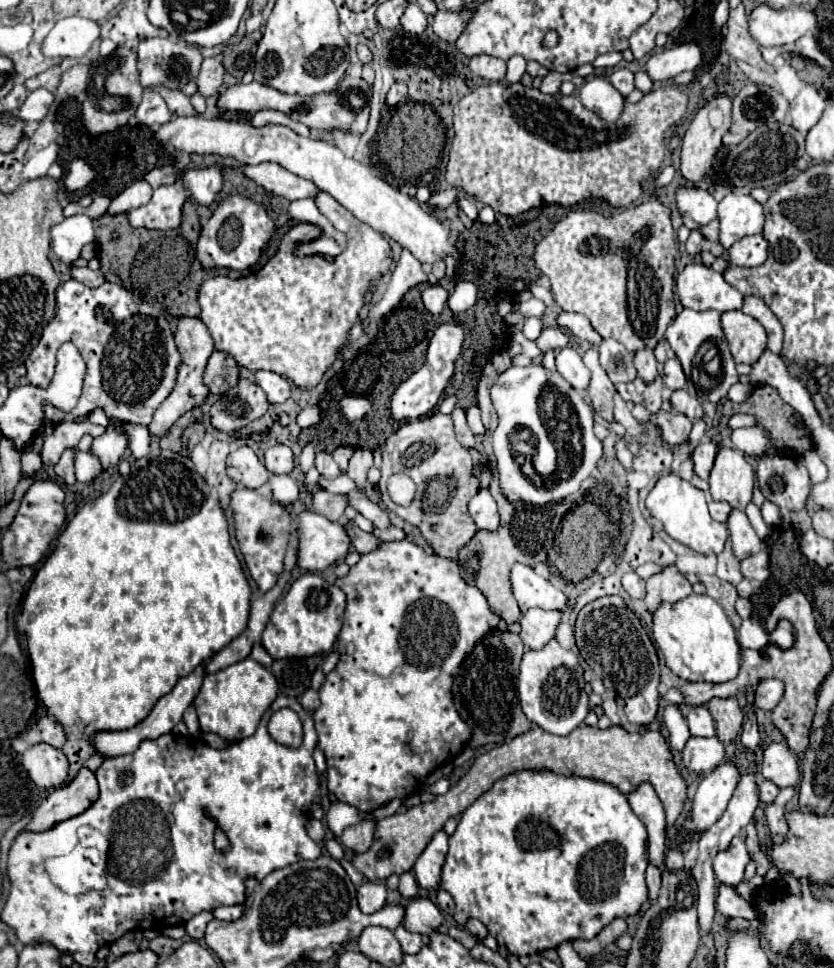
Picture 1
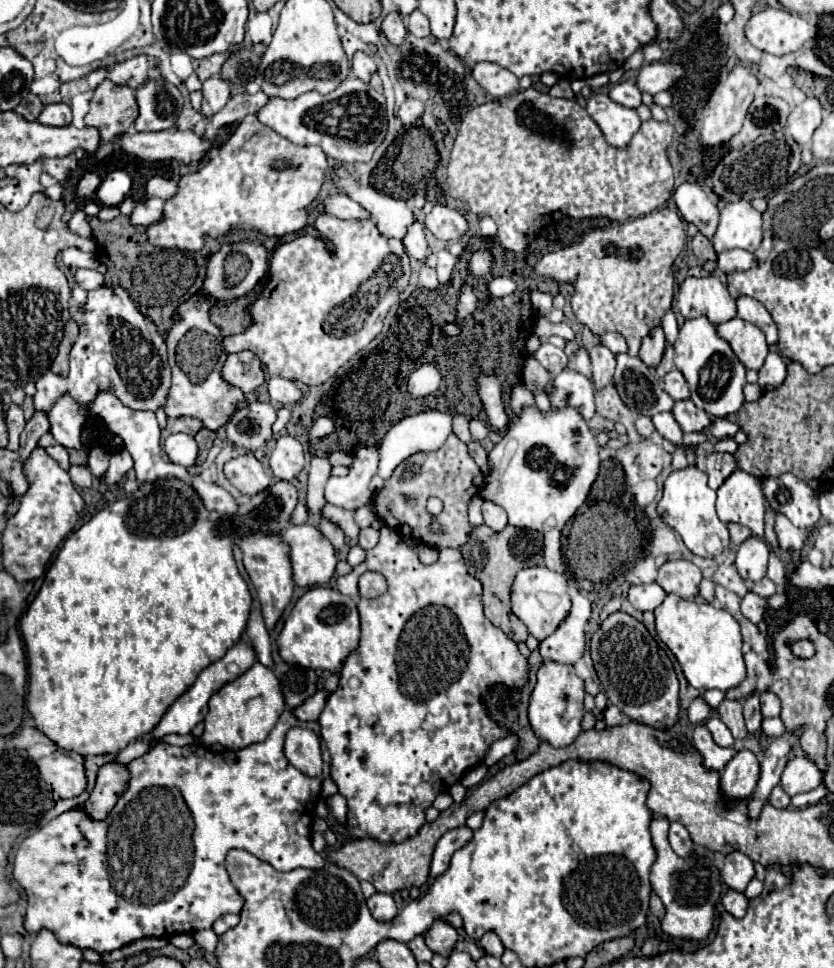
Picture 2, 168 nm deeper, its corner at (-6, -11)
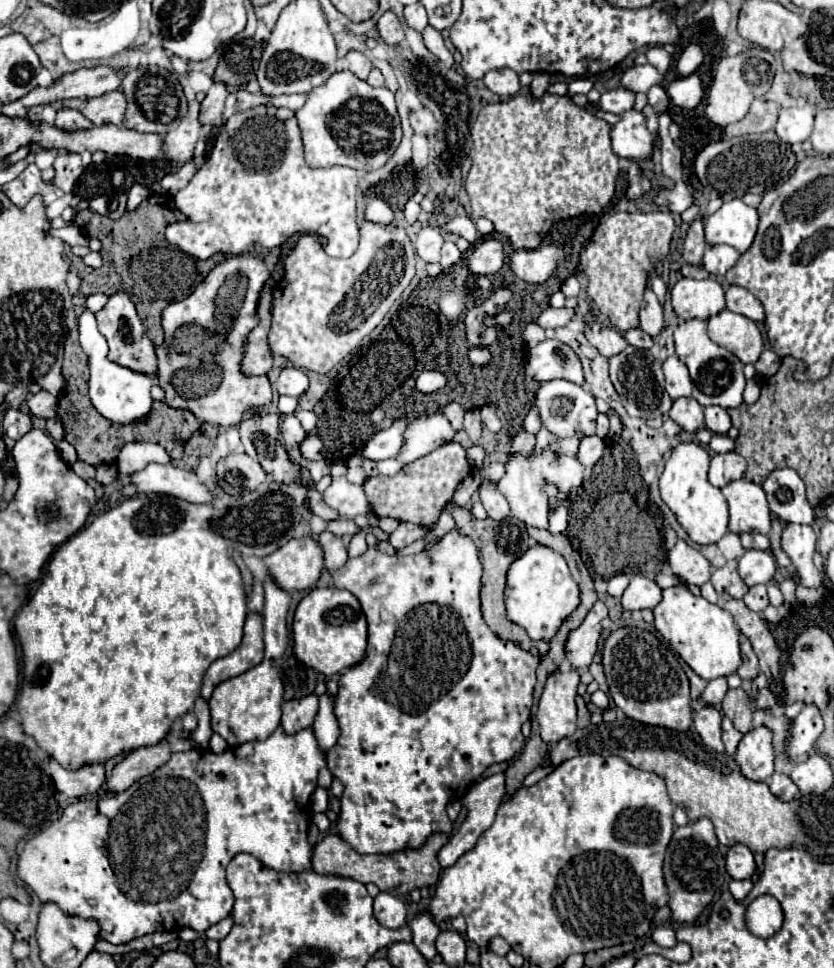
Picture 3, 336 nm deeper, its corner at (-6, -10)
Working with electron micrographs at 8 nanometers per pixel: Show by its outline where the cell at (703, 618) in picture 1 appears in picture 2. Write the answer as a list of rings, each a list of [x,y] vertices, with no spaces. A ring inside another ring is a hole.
[[[668,594],[666,600],[654,610],[656,632],[660,640],[678,658],[684,676],[698,690],[730,690],[746,678],[742,658],[742,636],[740,626],[728,610],[718,610],[712,604],[698,604],[694,600],[682,600],[680,596]]]

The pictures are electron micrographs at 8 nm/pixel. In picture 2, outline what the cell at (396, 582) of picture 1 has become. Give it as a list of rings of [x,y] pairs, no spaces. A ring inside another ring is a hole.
[[[382,526],[380,528],[380,540],[374,548],[366,550],[366,560],[358,566],[352,568],[350,574],[346,576],[338,576],[336,578],[336,586],[338,592],[350,596],[358,610],[360,610],[360,624],[362,624],[362,636],[360,636],[360,646],[358,650],[354,650],[346,662],[344,668],[340,672],[340,686],[336,692],[332,692],[328,696],[326,708],[320,714],[320,728],[322,728],[322,738],[326,740],[326,746],[332,754],[332,780],[336,782],[340,794],[346,798],[348,802],[348,814],[346,814],[346,828],[350,832],[352,838],[372,838],[372,840],[382,840],[382,844],[390,844],[390,842],[398,842],[398,840],[406,840],[410,836],[414,836],[414,832],[418,832],[418,828],[422,828],[422,824],[426,824],[424,812],[426,808],[432,806],[434,798],[442,792],[448,792],[450,786],[454,786],[456,782],[462,780],[462,776],[478,766],[486,752],[490,750],[494,740],[506,738],[510,732],[506,732],[506,728],[502,728],[500,724],[494,724],[494,720],[490,720],[490,712],[486,712],[486,704],[482,704],[482,696],[486,696],[486,692],[490,690],[490,686],[508,686],[510,690],[522,690],[528,684],[528,660],[518,652],[516,642],[512,642],[500,628],[492,626],[490,620],[484,616],[482,612],[482,584],[478,578],[468,574],[466,562],[460,554],[458,548],[442,548],[440,550],[440,558],[436,564],[424,566],[422,562],[418,562],[418,554],[414,548],[398,542],[398,534],[392,528]],[[368,570],[376,570],[382,572],[388,580],[388,590],[386,594],[374,598],[374,600],[366,600],[358,594],[358,578],[368,572]],[[448,712],[448,722],[442,728],[434,728],[434,730],[426,730],[422,728],[424,718],[428,714],[442,714]]]

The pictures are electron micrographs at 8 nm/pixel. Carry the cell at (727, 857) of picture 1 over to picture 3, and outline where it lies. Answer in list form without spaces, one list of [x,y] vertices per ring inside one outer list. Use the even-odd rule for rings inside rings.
[[[744,843],[730,847],[728,855],[726,855],[726,871],[732,879],[738,879],[738,881],[750,879],[756,871],[754,853]]]

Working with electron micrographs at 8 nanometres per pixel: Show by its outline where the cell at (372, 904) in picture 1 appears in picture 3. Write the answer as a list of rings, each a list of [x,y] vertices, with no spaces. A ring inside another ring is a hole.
[[[378,893],[374,899],[374,917],[388,929],[406,925],[406,907],[390,893]]]

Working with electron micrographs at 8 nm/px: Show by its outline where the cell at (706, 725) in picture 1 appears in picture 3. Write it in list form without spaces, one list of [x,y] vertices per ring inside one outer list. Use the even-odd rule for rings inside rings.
[[[722,717],[722,741],[724,741],[724,747],[726,747],[728,755],[734,755],[740,739],[742,739],[742,733],[734,729],[734,725],[728,717]]]

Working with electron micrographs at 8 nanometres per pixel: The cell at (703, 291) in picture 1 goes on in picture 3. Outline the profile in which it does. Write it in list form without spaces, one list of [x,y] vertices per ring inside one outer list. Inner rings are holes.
[[[680,279],[672,287],[672,307],[682,319],[710,319],[726,309],[724,289],[716,279]]]

